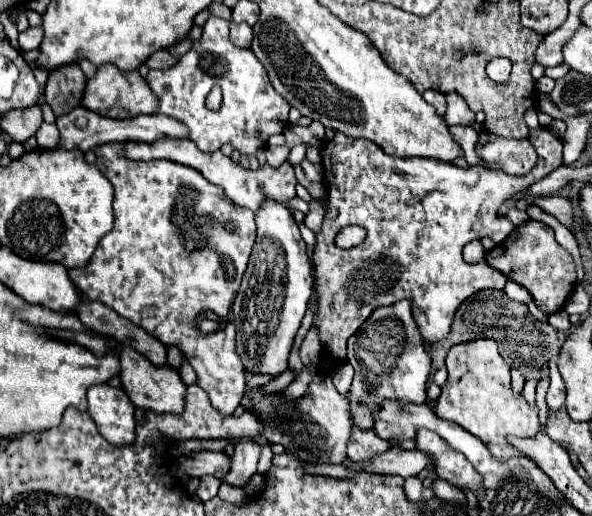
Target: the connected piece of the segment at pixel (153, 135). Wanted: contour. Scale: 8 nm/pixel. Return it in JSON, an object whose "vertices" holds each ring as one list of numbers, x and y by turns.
{"vertices":[[84,107,72,109,68,115,62,115,56,119,56,127,60,131,60,141,58,141,58,149,80,149,80,151,88,151,94,149,98,145,104,143,124,143,124,141,156,141,156,139,184,139,188,137,188,127,182,121,176,121,174,117,166,117,162,113,156,115,146,115,146,117,134,117,134,119,108,119,102,117,94,111,88,111]]}

